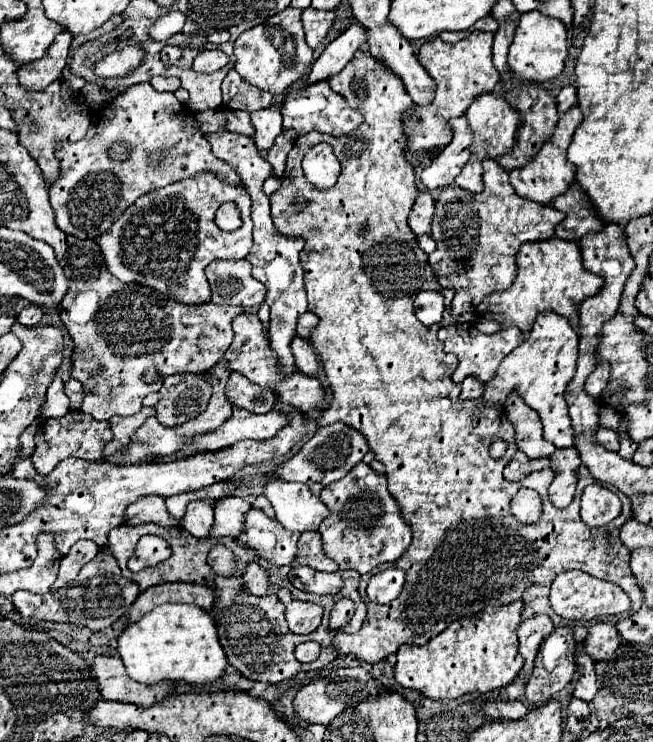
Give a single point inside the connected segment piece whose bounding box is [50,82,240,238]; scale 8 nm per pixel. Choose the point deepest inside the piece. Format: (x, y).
(93, 190)

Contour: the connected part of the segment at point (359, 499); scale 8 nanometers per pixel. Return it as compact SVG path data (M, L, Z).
M358 462L344 478L324 486L320 492L320 500L330 510L328 518L324 518L320 524L322 550L326 556L336 560L340 570L352 568L358 574L366 574L382 562L398 560L412 538L410 526L404 522L398 504L386 490L386 476L376 474L378 484L370 488L366 484L368 474L372 474L372 468Z

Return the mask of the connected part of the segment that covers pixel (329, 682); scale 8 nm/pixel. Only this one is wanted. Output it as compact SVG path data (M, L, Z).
M362 666L338 668L338 670L332 670L332 674L328 674L326 678L314 680L314 682L306 684L304 688L300 688L300 692L294 698L294 710L308 724L328 726L340 712L354 708L356 704L360 704L366 698L376 698L378 694L380 694L380 688L366 668L362 668Z

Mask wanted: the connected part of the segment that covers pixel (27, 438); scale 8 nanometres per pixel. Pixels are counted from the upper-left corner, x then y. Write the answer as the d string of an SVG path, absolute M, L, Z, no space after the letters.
M34 422L22 436L20 436L20 442L22 442L22 452L20 452L20 458L24 458L24 454L32 454L34 452L34 434L38 430L38 422Z

